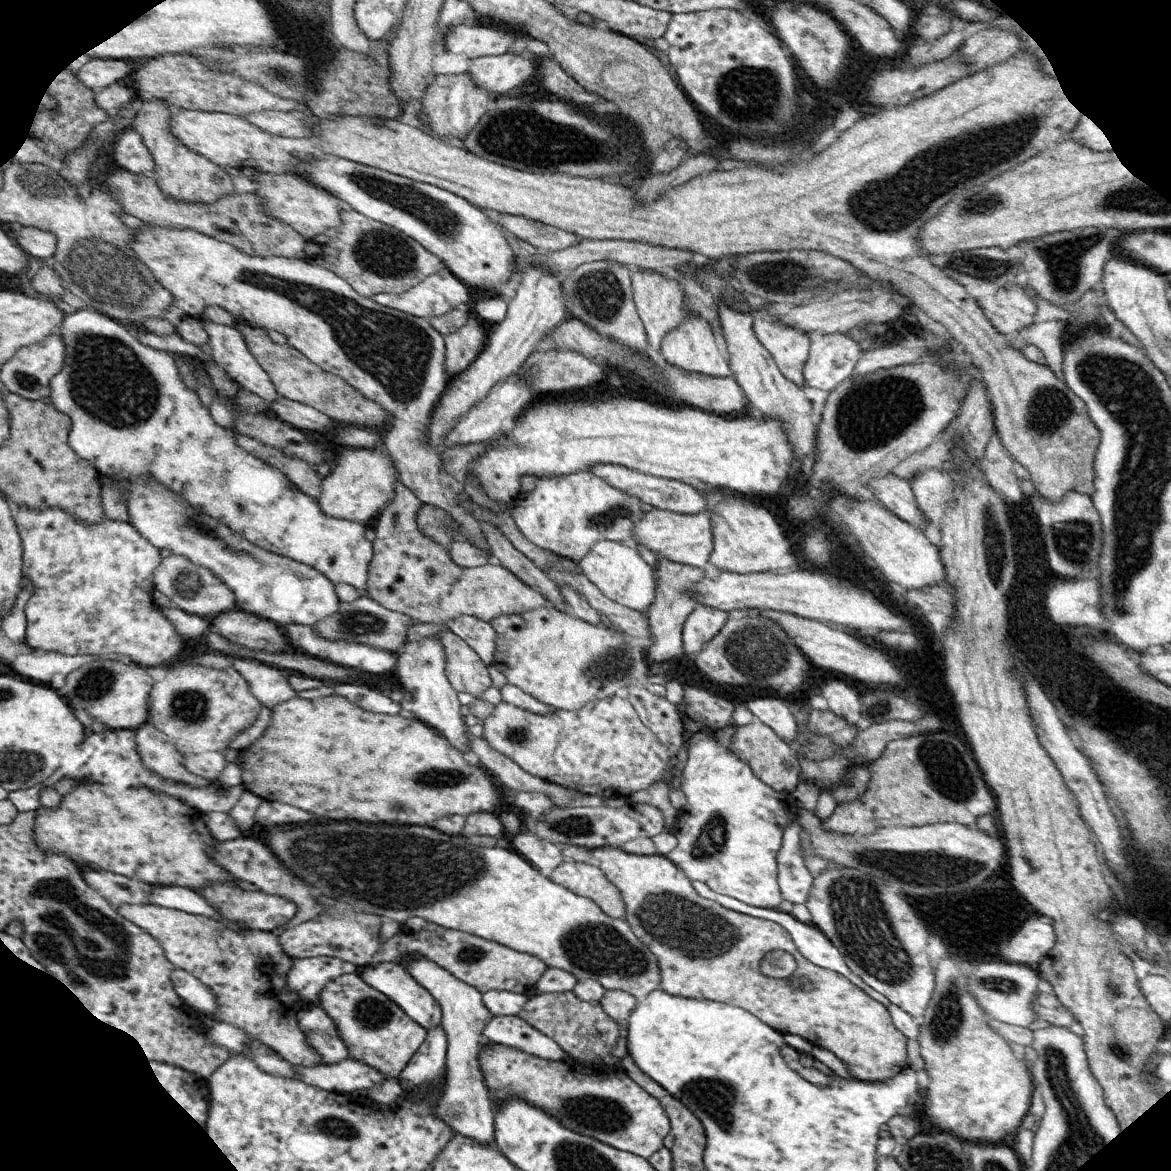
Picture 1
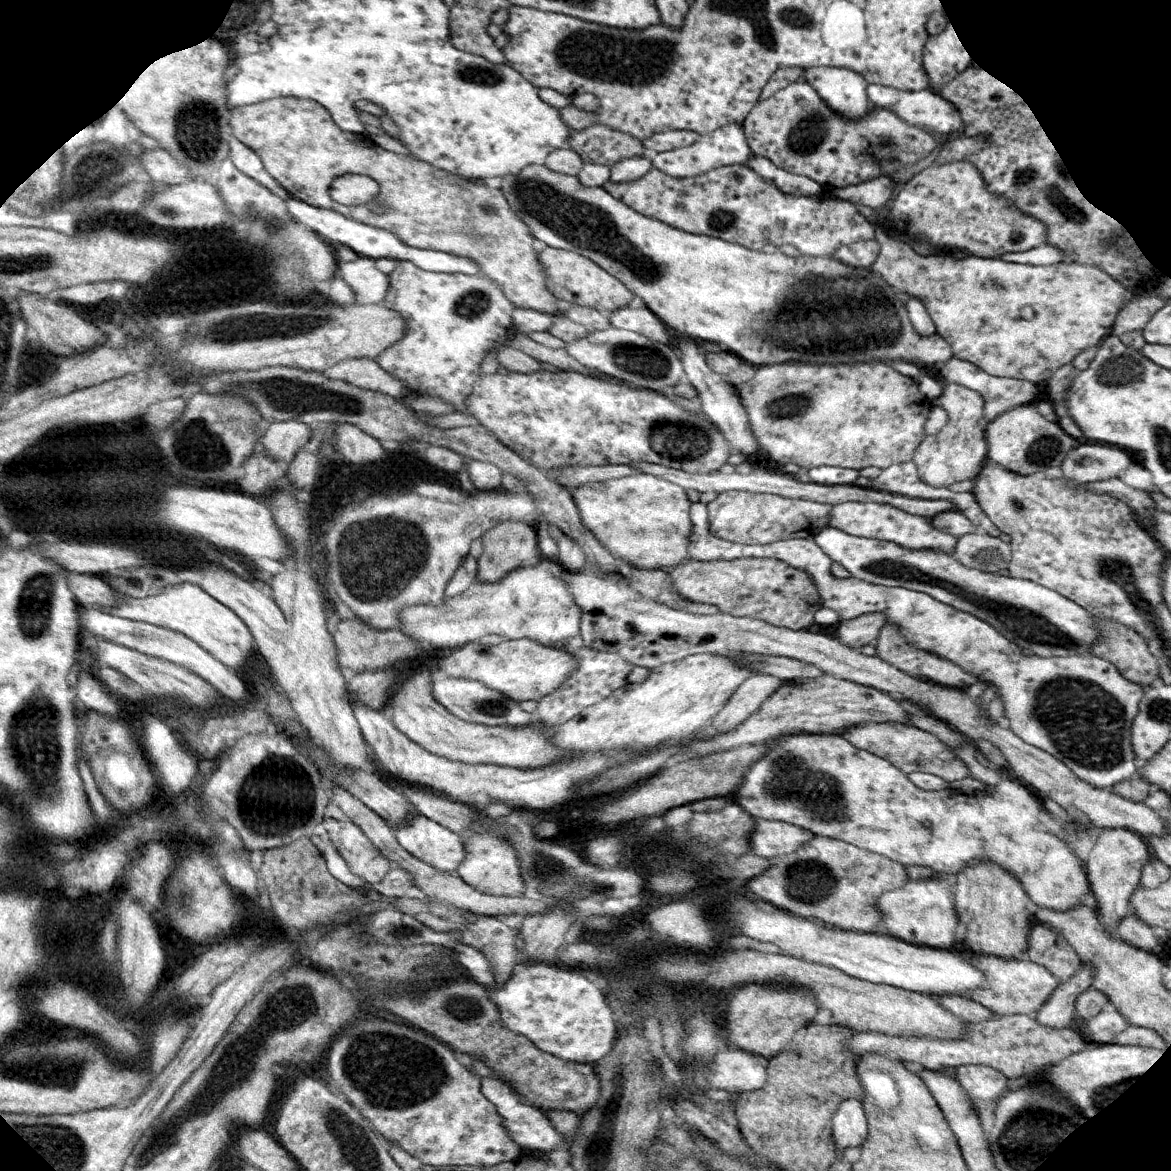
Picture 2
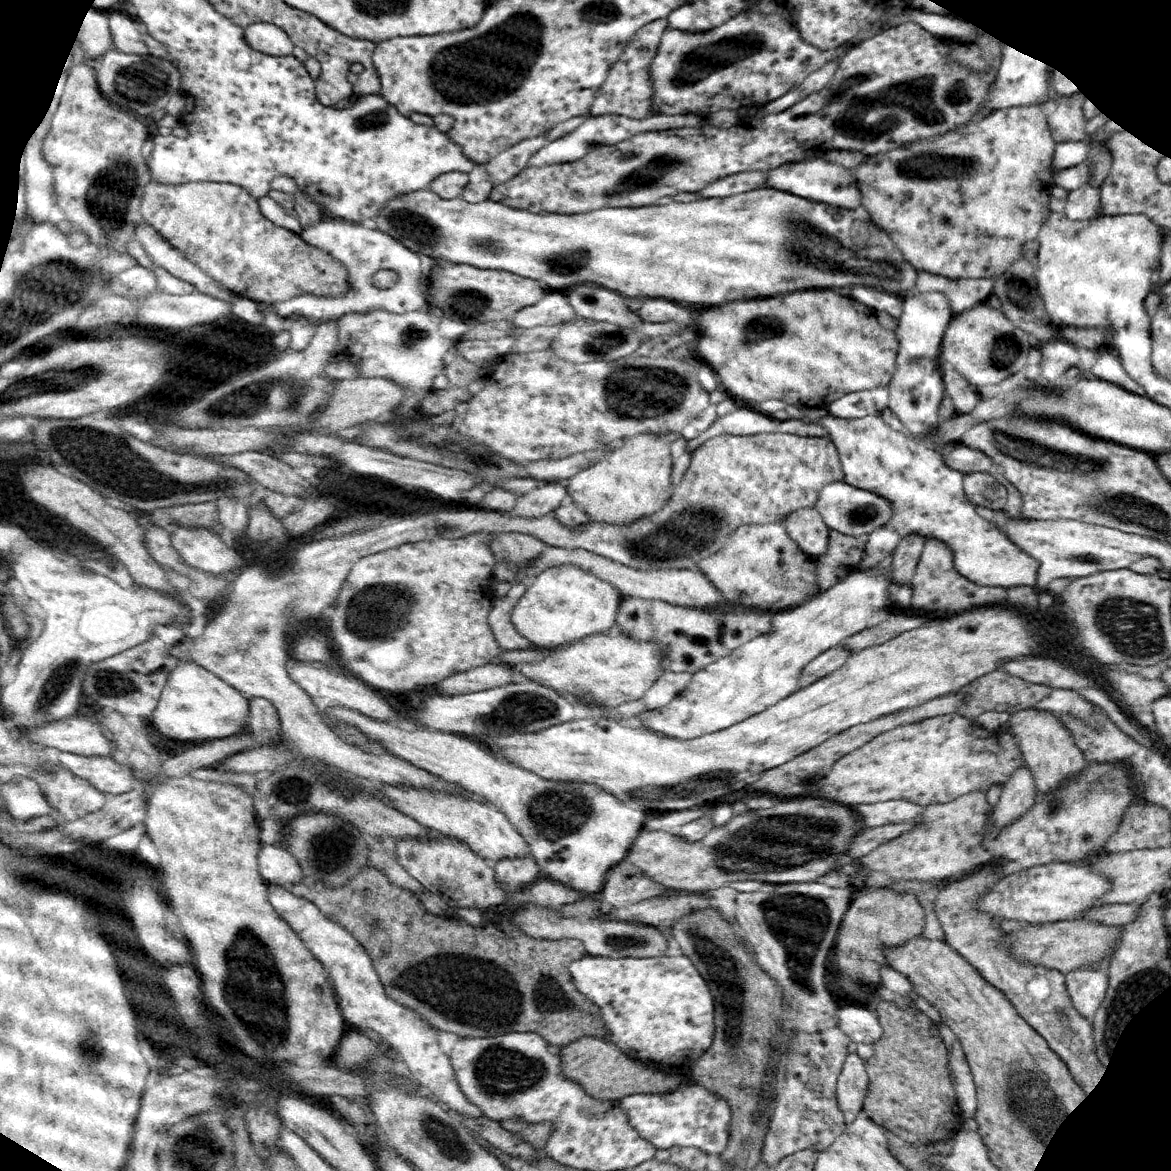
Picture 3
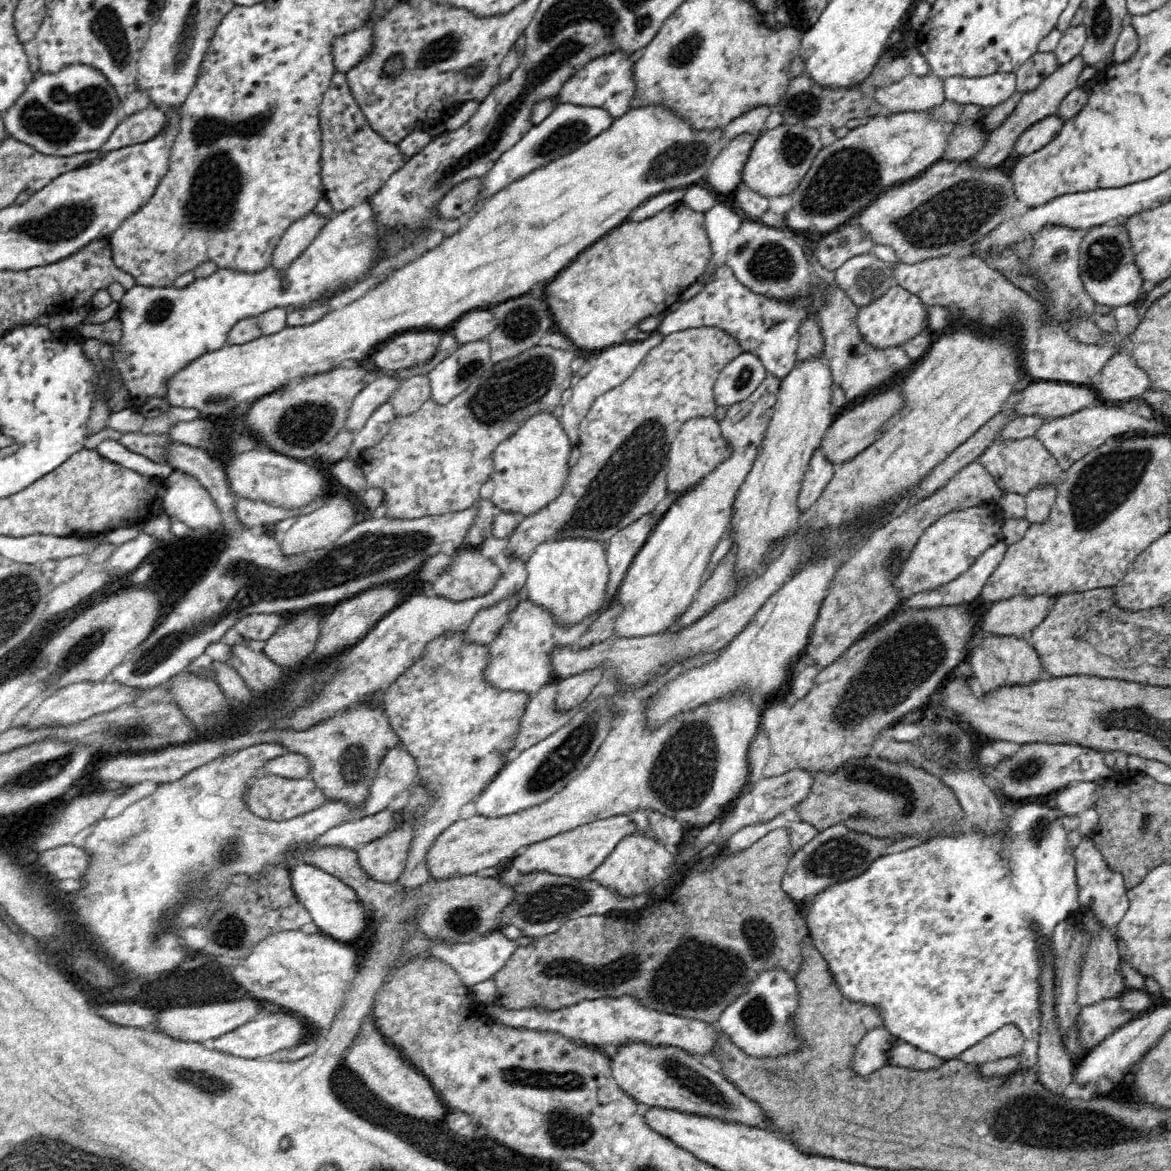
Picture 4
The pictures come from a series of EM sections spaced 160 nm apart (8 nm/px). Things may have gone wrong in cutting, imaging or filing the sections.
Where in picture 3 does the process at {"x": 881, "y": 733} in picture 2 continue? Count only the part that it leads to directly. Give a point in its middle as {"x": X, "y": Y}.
{"x": 996, "y": 690}

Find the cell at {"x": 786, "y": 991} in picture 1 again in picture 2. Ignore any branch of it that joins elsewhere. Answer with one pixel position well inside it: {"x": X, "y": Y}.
{"x": 430, "y": 209}

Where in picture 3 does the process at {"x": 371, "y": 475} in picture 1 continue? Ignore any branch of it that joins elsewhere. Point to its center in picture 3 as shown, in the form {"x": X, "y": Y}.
{"x": 903, "y": 560}

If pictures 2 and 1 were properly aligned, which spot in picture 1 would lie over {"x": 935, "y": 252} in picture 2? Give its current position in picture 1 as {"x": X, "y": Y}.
{"x": 217, "y": 902}

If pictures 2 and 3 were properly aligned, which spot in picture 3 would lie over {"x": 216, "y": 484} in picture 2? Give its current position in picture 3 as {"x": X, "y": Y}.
{"x": 204, "y": 577}

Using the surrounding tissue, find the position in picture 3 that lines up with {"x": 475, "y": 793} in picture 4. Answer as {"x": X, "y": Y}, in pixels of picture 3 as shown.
{"x": 377, "y": 691}

